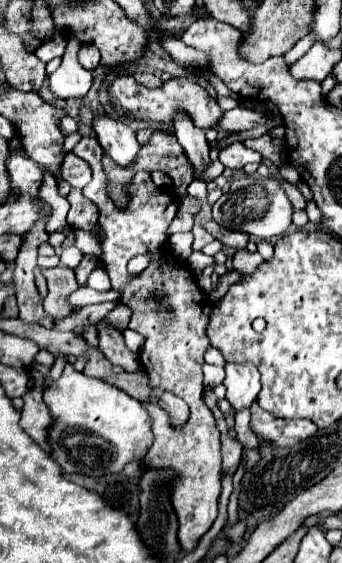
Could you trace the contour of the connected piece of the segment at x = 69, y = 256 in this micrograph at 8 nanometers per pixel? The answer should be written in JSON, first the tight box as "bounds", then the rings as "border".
{"bounds":[60,246,82,268],"border":[[[70,246],[70,248],[66,248],[62,254],[60,254],[60,262],[64,264],[64,266],[70,266],[70,268],[76,268],[78,264],[80,264],[80,260],[82,260],[82,252],[76,248],[76,246]]]}

